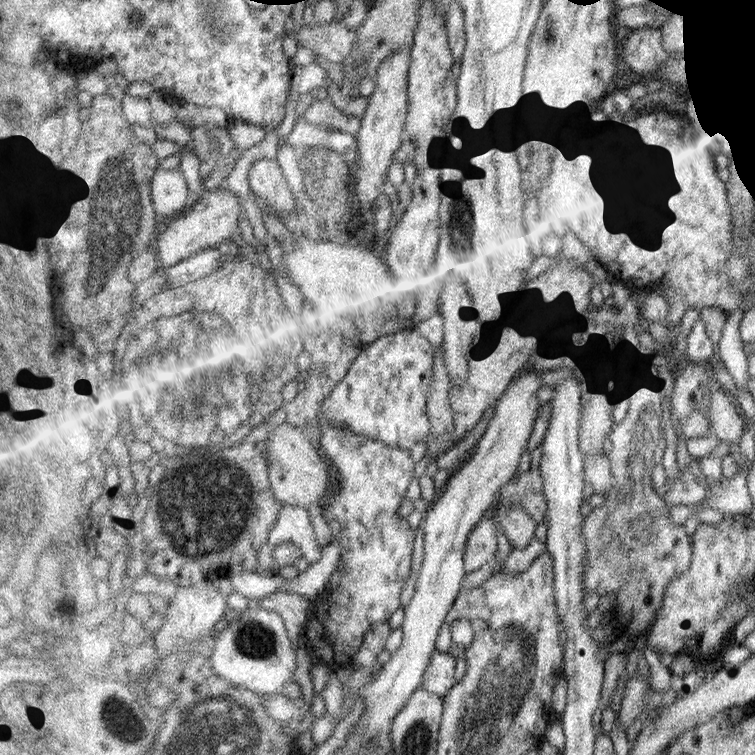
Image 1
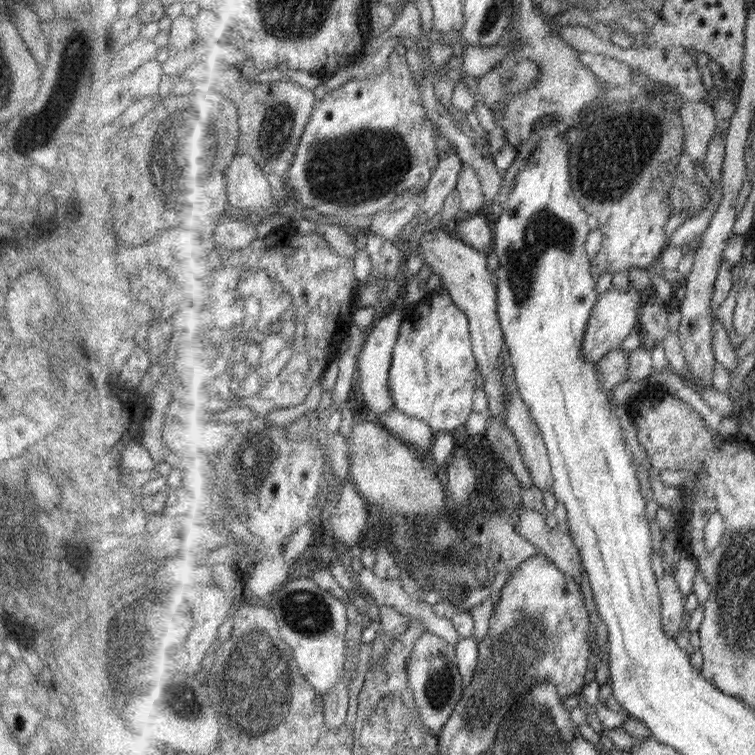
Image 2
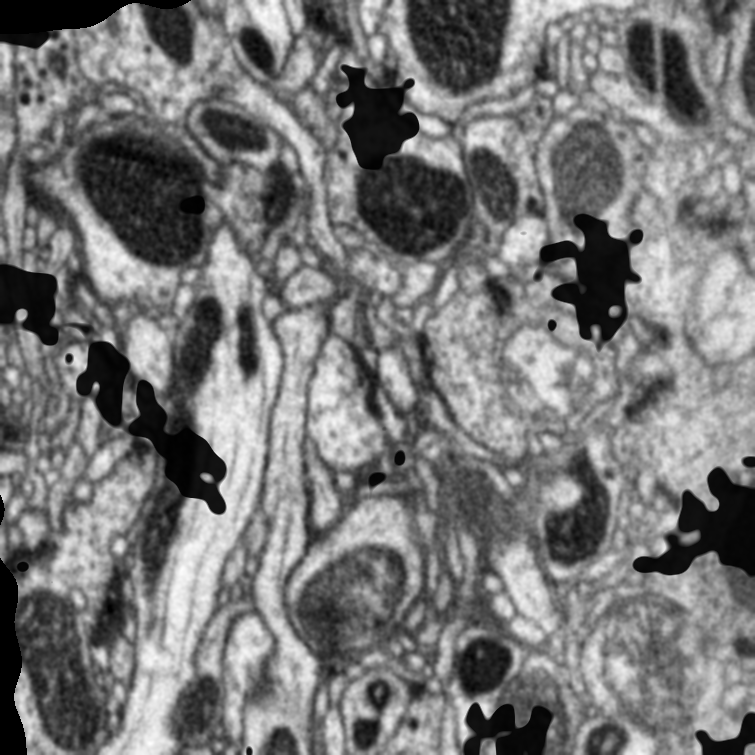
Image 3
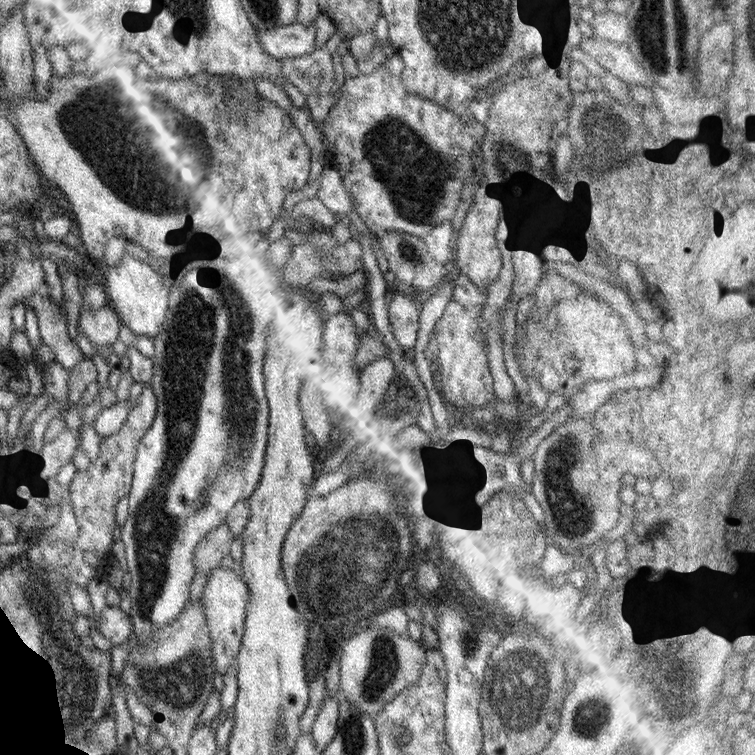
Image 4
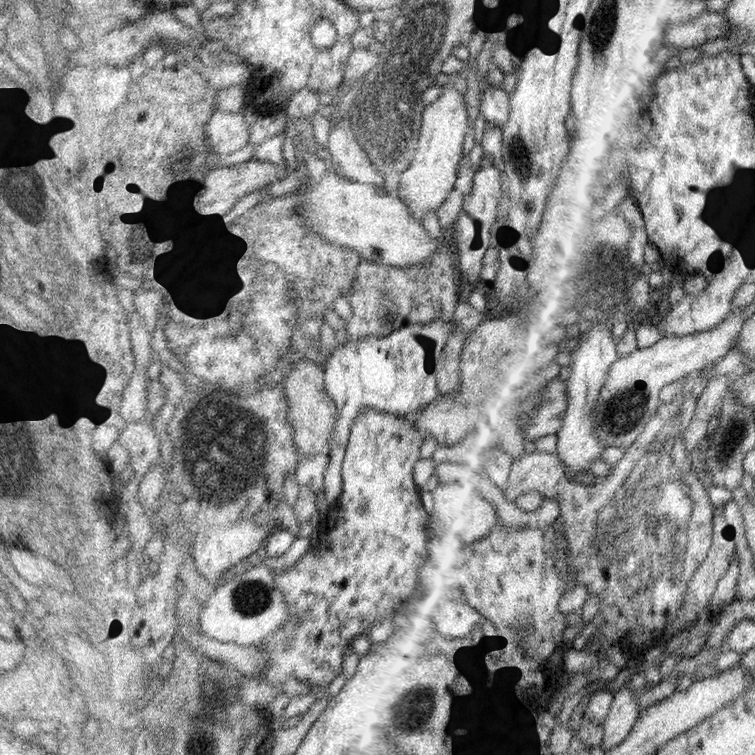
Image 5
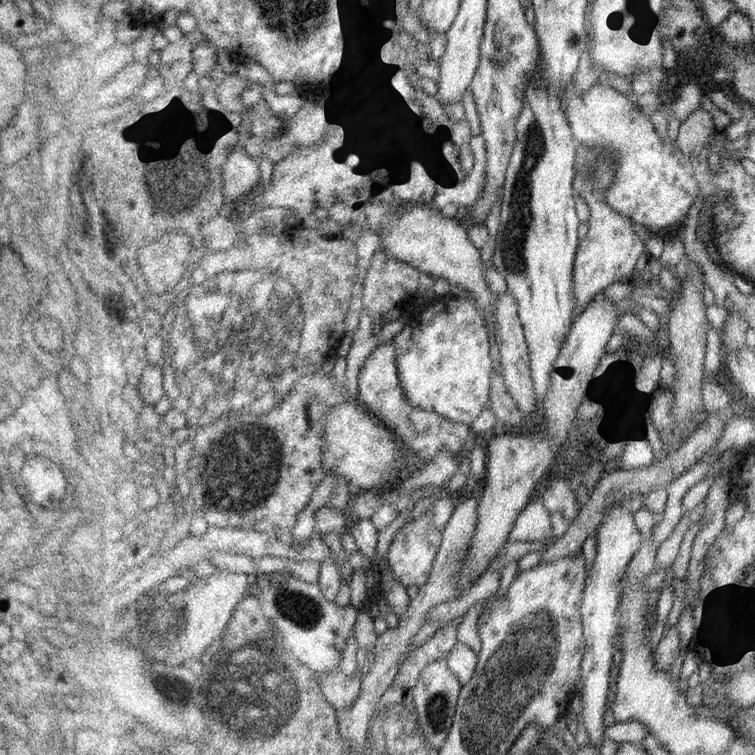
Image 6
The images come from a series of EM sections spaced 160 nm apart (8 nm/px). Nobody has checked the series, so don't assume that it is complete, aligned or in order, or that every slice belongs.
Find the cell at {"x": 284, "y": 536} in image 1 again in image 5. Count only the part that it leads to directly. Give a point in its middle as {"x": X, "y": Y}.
{"x": 312, "y": 472}

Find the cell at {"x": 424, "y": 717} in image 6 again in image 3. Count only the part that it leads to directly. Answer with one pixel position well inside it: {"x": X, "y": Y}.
{"x": 371, "y": 707}

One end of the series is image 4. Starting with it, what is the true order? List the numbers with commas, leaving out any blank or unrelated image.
4, 3, 2, 6, 1, 5

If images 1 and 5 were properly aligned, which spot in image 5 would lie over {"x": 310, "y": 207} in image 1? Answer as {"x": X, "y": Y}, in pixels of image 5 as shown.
{"x": 380, "y": 165}

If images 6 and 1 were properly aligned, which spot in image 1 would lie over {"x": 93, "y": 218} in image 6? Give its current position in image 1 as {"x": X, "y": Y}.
{"x": 37, "y": 267}

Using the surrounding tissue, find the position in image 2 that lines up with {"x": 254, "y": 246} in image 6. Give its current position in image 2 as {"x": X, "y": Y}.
{"x": 254, "y": 234}

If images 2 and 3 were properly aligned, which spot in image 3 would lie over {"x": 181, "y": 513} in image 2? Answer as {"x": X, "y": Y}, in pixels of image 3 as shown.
{"x": 611, "y": 525}

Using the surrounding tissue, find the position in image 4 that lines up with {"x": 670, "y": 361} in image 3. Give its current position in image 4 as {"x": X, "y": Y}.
{"x": 677, "y": 335}

